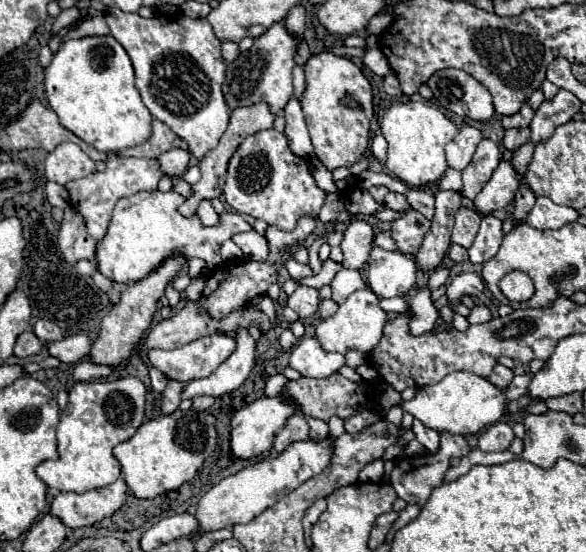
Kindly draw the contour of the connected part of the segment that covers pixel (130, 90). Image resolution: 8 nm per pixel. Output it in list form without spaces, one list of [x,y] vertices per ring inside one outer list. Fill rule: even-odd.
[[[112,35],[64,41],[46,69],[44,87],[60,123],[98,151],[118,153],[150,137],[152,115],[134,85],[132,61]]]

